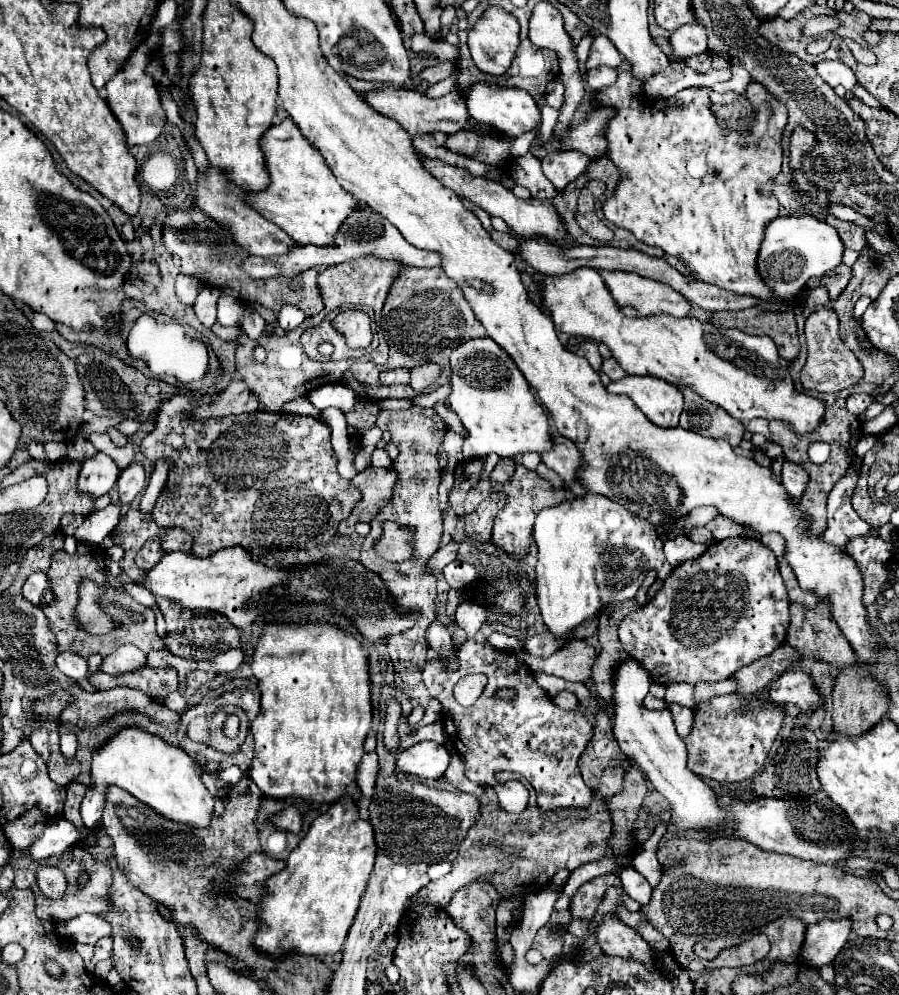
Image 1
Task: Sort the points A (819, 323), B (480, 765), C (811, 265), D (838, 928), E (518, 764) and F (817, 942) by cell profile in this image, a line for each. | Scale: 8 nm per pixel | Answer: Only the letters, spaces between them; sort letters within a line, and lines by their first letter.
A
B E
C
D F

